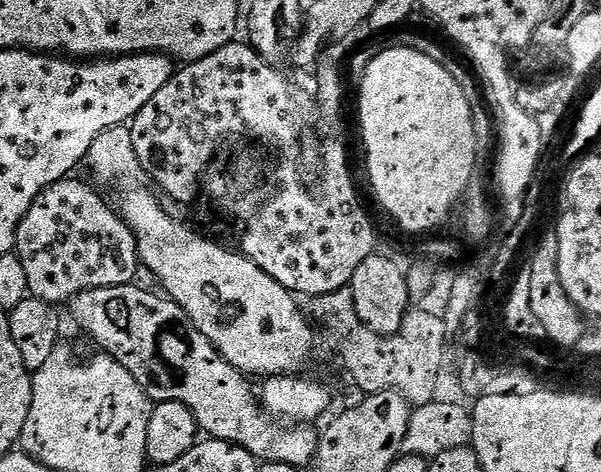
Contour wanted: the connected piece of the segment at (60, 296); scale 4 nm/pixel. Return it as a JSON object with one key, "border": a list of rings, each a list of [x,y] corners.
{"border":[[[69,176],[48,186],[30,204],[30,212],[18,224],[16,233],[16,249],[18,260],[22,260],[22,268],[26,268],[26,284],[31,297],[53,304],[71,303],[82,292],[94,288],[114,288],[130,286],[137,281],[138,255],[136,238],[132,229],[124,223],[115,209],[112,210],[100,199],[96,190],[91,190],[76,176]]]}

